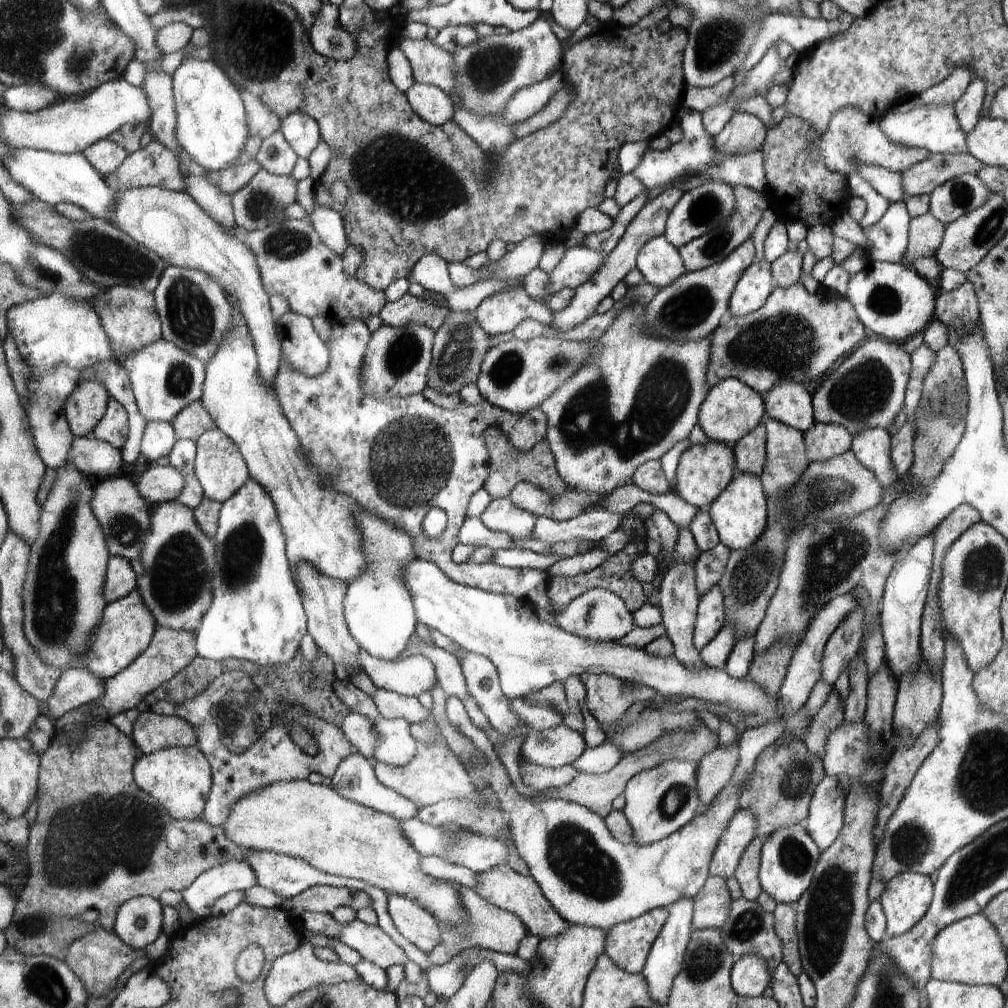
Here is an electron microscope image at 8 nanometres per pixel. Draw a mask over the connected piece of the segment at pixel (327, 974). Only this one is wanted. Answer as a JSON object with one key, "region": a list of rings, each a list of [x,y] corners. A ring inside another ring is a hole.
{"region":[[[302,943],[291,953],[279,956],[274,960],[269,973],[263,978],[264,998],[273,1007],[282,1007],[292,996],[298,992],[304,992],[312,986],[335,985],[339,982],[362,981],[361,976],[353,966],[347,965],[342,961],[324,961],[317,949],[311,944]]]}

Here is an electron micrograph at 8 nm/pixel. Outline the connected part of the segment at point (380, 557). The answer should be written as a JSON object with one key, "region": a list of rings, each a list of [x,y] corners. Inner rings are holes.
{"region":[[[365,509],[357,513],[356,526],[363,534],[363,551],[367,564],[361,569],[361,576],[353,581],[348,581],[348,592],[345,597],[345,616],[348,621],[348,628],[359,647],[366,649],[368,654],[385,661],[394,661],[405,650],[410,636],[415,633],[416,627],[420,623],[415,613],[414,601],[411,599],[411,592],[407,589],[403,572],[407,569],[407,564],[417,558],[415,545],[411,536],[406,531],[398,529],[380,517],[372,515]]]}

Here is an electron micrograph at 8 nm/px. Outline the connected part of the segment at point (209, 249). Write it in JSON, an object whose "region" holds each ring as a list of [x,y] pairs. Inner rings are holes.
{"region":[[[140,187],[118,191],[115,211],[110,223],[131,236],[132,240],[151,249],[152,252],[157,252],[167,265],[208,273],[208,276],[217,280],[226,296],[232,295],[237,300],[255,342],[261,383],[266,385],[268,390],[273,390],[273,380],[278,373],[282,358],[282,341],[274,314],[271,312],[270,296],[263,289],[262,278],[258,276],[259,269],[255,255],[244,244],[243,238],[234,237],[220,226],[220,223],[208,217],[207,212],[204,212],[204,209],[186,191],[176,192],[162,187]]]}

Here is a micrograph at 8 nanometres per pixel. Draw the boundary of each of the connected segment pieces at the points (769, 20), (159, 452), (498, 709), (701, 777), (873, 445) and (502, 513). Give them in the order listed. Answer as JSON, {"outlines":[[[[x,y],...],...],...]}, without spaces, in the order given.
{"outlines":[[[[842,11],[838,18],[834,20],[827,21],[822,17],[817,19],[811,19],[805,17],[804,15],[789,15],[774,13],[768,15],[763,22],[763,26],[757,35],[757,40],[753,43],[747,58],[743,61],[743,64],[736,70],[736,73],[740,71],[748,72],[753,66],[756,66],[764,53],[774,44],[779,41],[787,42],[796,53],[802,55],[805,54],[808,50],[811,50],[813,46],[817,45],[819,42],[822,42],[824,39],[831,38],[837,33],[842,34],[853,22],[855,16],[850,13]]],[[[148,421],[141,440],[141,452],[152,463],[172,450],[177,441],[175,429],[170,422]]],[[[431,628],[429,633],[431,634],[431,642],[434,645],[457,656],[459,663],[461,664],[469,695],[474,699],[474,702],[478,705],[482,714],[488,718],[489,724],[492,725],[494,729],[498,730],[499,733],[506,734],[508,731],[511,731],[512,728],[522,725],[511,713],[507,701],[508,699],[502,692],[499,683],[497,668],[492,664],[491,660],[488,660],[488,658],[483,657],[482,655],[477,655],[470,651],[460,649],[457,644],[452,642],[451,638],[438,632],[435,628]]],[[[739,744],[732,750],[716,747],[702,759],[698,768],[698,791],[702,807],[708,808],[719,796],[719,792],[731,782],[738,764]]],[[[878,427],[859,432],[851,442],[856,458],[876,475],[884,489],[898,478],[890,456],[891,446],[889,431]]],[[[509,497],[492,499],[479,517],[491,531],[510,533],[518,548],[548,554],[548,544],[533,539],[534,527],[542,520],[540,516],[516,506]]]]}

